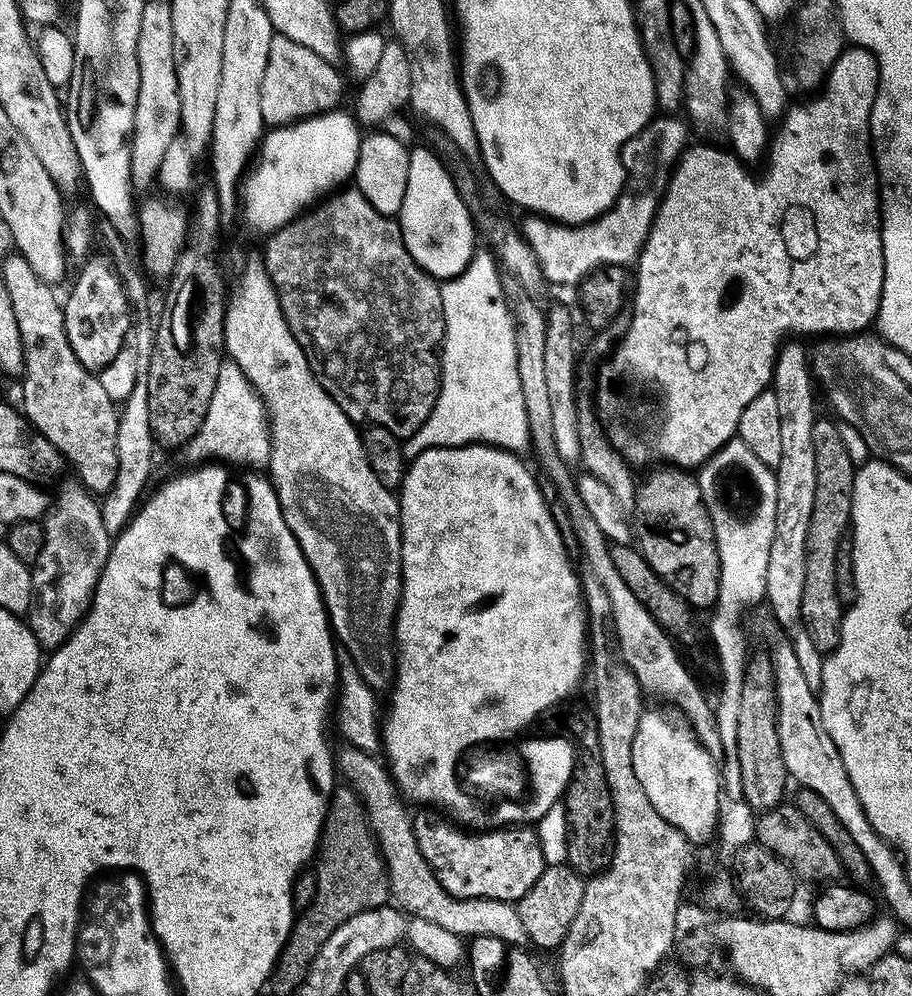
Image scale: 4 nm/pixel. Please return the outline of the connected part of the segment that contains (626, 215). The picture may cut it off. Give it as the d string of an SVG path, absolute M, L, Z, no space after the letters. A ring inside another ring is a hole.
M619 200L603 216L584 224L561 224L539 214L525 215L522 235L530 250L534 250L534 258L538 258L538 266L549 285L576 286L585 276L605 264L631 265L644 247L655 216L656 211L650 202L642 202L642 206L636 206L629 200Z

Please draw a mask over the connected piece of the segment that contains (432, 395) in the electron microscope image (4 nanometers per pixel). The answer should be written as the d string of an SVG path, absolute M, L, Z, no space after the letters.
M348 186L343 190L333 191L327 198L321 199L286 226L271 233L267 240L268 245L264 248L262 263L268 269L268 277L271 278L278 298L283 303L288 329L294 334L298 346L302 346L308 364L313 374L320 380L321 386L331 394L334 402L338 402L338 406L350 417L353 424L385 427L399 438L412 436L423 426L426 418L430 418L440 393L440 349L444 342L444 315L440 284L435 276L423 272L414 262L414 258L410 258L410 250L406 250L406 242L399 223L393 217L379 213L357 187Z

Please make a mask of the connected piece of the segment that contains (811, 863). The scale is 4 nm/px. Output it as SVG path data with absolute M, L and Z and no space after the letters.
M781 802L774 808L765 809L757 815L754 824L757 843L763 849L784 859L797 879L815 884L838 882L843 879L844 868L832 846L820 835L801 810L792 802Z

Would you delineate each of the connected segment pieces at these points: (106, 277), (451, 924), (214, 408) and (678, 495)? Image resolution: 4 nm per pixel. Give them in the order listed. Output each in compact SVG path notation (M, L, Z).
M103 255L91 256L83 261L85 264L81 266L68 297L63 297L62 307L66 339L70 342L70 350L74 350L74 358L78 358L88 372L99 374L126 347L127 340L124 339L132 328L134 308L111 259Z
M344 746L340 752L340 772L348 779L345 780L347 787L359 796L360 803L364 806L364 814L368 817L372 834L376 838L376 847L384 857L391 899L405 913L413 912L418 921L432 923L458 937L493 936L509 946L527 945L529 938L526 926L522 926L522 918L518 918L515 903L507 900L462 900L450 895L438 882L431 866L418 850L414 816L408 813L409 805L398 794L391 771L375 759L377 757L373 753Z
M224 362L218 370L218 382L214 389L214 396L210 399L210 408L206 412L205 421L202 422L200 432L187 443L186 452L190 459L196 460L192 462L227 462L232 466L248 464L244 466L252 470L263 469L268 459L272 457L272 430L264 401L256 393L246 374L236 364Z
M656 466L652 473L636 489L634 516L638 523L634 534L640 552L656 574L695 609L701 610L706 603L715 605L719 594L720 562L716 545L716 524L704 501L700 483L691 471L675 466Z

